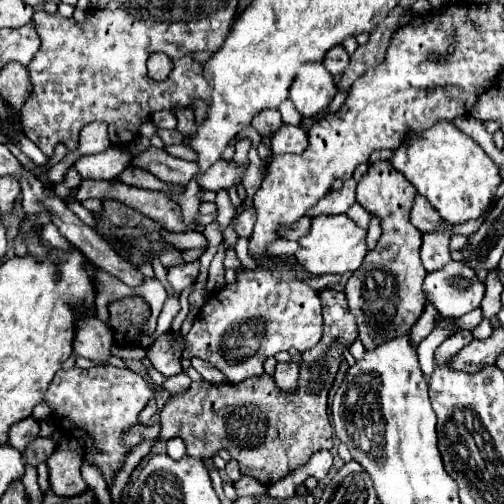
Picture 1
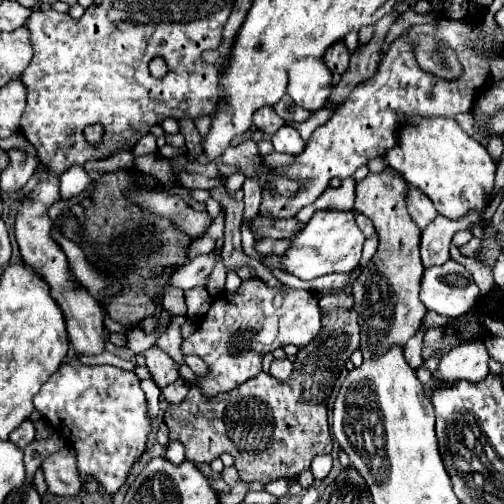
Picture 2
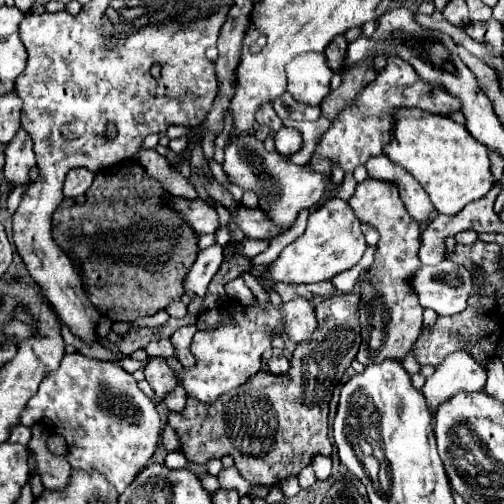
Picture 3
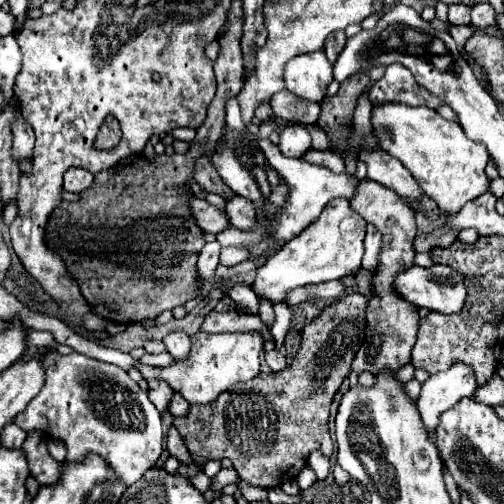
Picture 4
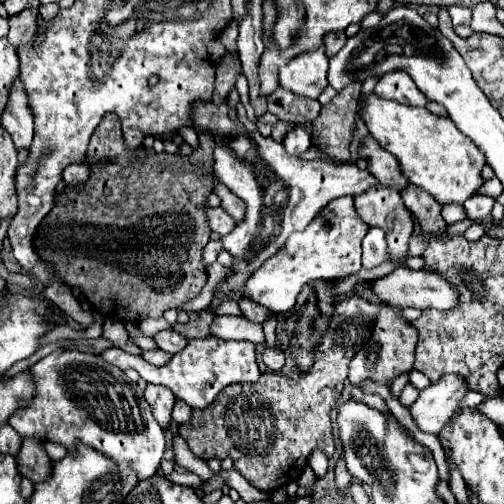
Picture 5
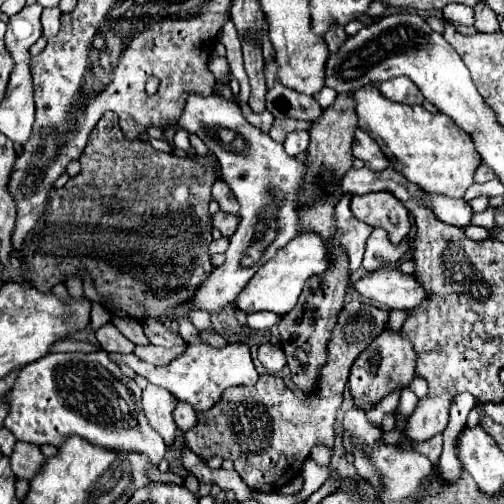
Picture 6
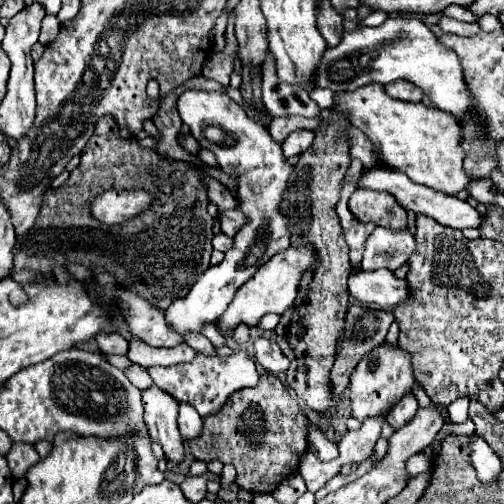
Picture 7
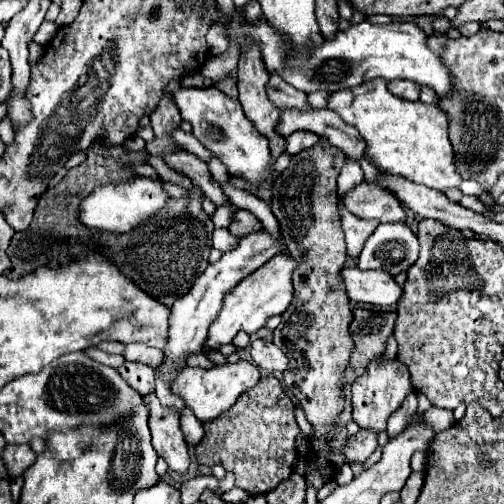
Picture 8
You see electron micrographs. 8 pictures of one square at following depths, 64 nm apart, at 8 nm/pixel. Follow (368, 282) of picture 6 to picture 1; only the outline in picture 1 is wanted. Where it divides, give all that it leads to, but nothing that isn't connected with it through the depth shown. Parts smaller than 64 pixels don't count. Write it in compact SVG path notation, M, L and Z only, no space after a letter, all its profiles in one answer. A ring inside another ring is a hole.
M454 260L436 272L428 272L424 278L426 300L444 318L458 318L474 308L480 308L484 290L486 288L476 278L474 270Z

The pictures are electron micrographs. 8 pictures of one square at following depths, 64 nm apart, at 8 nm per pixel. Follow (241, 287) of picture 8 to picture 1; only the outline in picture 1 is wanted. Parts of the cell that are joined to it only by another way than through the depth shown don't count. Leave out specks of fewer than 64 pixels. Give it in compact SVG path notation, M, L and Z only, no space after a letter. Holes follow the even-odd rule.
M322 214L312 218L308 234L298 240L300 248L294 254L296 266L312 276L322 274L346 274L356 272L366 256L366 230L358 228L346 214Z

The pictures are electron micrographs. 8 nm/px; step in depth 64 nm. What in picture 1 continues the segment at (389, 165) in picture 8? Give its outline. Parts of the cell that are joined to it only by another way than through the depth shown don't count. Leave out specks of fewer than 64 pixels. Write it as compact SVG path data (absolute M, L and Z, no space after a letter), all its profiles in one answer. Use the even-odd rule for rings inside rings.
M446 120L426 128L420 136L412 136L412 140L404 140L404 144L394 150L390 164L402 172L450 224L462 224L482 216L494 202L496 188L502 182L498 166L490 156L470 136Z

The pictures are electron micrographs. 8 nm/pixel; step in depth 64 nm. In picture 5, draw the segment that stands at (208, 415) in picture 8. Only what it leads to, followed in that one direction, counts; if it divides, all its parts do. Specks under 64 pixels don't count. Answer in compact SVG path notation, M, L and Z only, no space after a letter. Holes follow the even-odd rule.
M204 338L204 340L190 340L184 350L180 350L172 360L158 368L148 364L142 356L126 354L118 348L108 348L102 352L102 358L118 368L134 368L146 382L162 384L174 392L176 398L184 400L192 408L206 408L210 406L222 388L236 384L236 382L256 382L260 378L260 370L256 364L256 346L252 342L236 342L236 340L222 340L222 338Z

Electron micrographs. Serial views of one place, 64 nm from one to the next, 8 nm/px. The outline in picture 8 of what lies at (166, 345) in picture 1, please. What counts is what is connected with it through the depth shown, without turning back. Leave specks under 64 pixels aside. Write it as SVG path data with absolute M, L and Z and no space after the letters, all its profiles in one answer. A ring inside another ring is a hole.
M156 394L144 396L144 402L146 402L148 408L150 408L152 446L154 446L156 454L168 462L170 470L174 470L174 472L178 472L178 474L186 474L186 472L188 472L188 466L190 466L190 454L188 454L188 444L186 444L184 434L182 434L182 430L180 430L180 422L178 422L176 412L172 412L170 408L164 408L164 406L156 400Z

